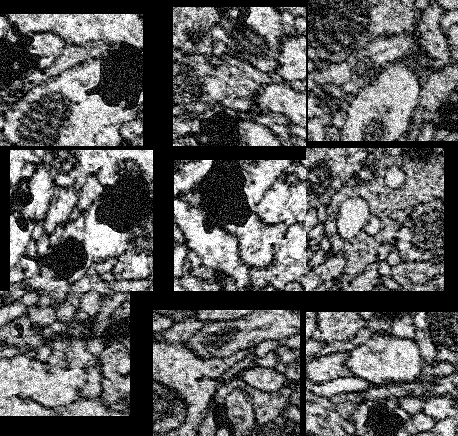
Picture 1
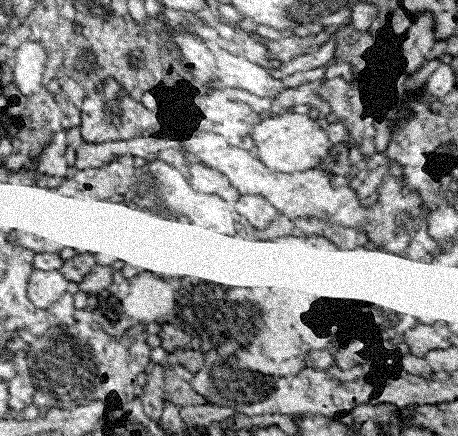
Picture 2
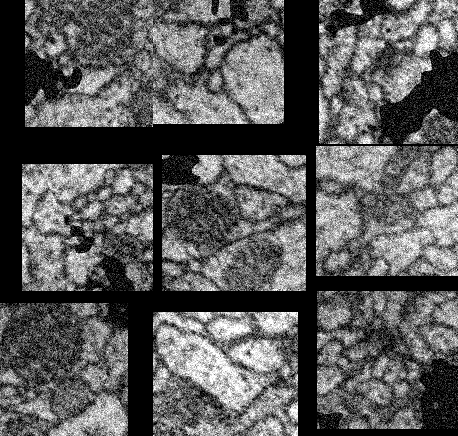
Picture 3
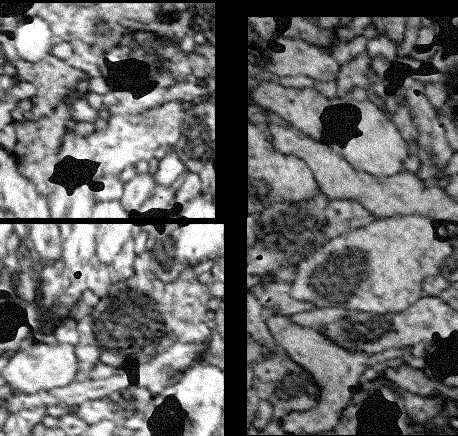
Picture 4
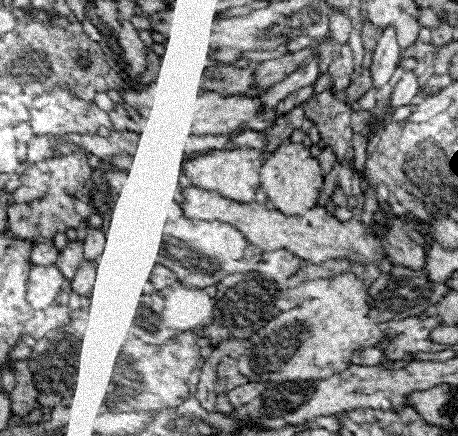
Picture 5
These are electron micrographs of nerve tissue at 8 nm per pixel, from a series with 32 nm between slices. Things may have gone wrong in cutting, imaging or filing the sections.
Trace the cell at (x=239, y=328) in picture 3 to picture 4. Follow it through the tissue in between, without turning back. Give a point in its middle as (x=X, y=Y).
(x=325, y=316)

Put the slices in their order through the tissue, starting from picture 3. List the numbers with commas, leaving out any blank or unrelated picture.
3, 1, 4, 2, 5

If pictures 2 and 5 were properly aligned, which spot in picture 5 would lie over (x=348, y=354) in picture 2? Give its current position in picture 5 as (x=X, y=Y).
(x=401, y=346)

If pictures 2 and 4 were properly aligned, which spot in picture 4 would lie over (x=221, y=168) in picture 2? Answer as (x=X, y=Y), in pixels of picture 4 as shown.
(x=294, y=124)

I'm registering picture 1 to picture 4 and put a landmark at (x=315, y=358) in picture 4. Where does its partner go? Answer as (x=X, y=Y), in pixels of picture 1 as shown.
(x=176, y=375)

